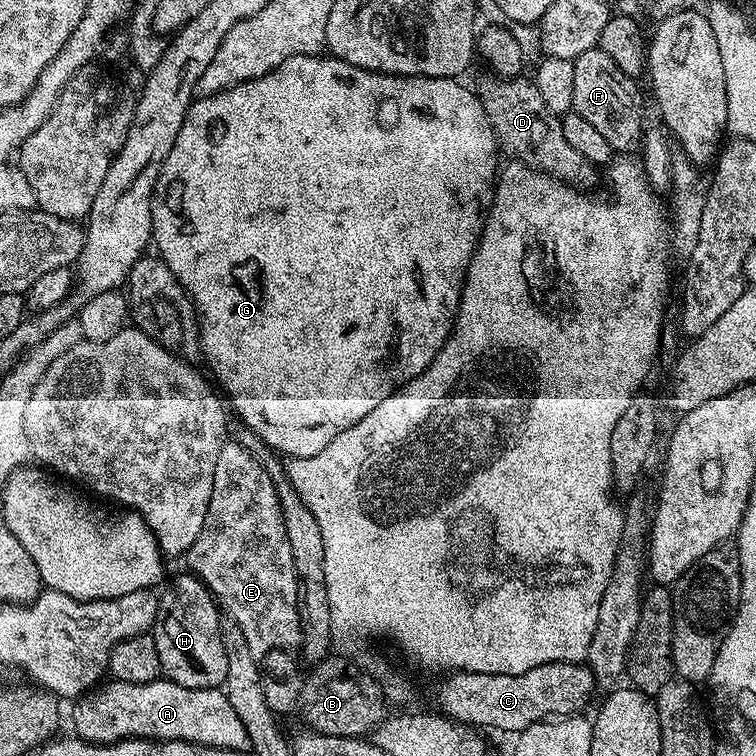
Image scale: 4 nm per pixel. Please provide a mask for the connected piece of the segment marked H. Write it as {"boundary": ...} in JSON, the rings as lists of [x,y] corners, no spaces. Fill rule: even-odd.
{"boundary":[[[185,574],[180,576],[168,589],[158,596],[160,609],[153,622],[150,635],[154,638],[154,646],[158,646],[158,662],[160,671],[167,679],[173,680],[178,686],[192,688],[220,688],[226,678],[228,659],[224,645],[224,632],[220,629],[222,619],[218,601],[208,587],[197,576]]]}

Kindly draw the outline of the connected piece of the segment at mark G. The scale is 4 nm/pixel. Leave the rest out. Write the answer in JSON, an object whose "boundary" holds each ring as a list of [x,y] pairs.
{"boundary":[[[313,54],[286,58],[286,62],[282,62],[266,74],[253,80],[244,80],[240,84],[232,85],[231,88],[223,88],[221,92],[201,95],[193,99],[192,105],[188,107],[188,113],[182,122],[182,130],[178,130],[178,138],[174,138],[174,146],[170,154],[166,154],[166,162],[158,174],[158,182],[154,182],[150,206],[152,244],[160,259],[164,261],[164,265],[171,270],[174,278],[178,278],[178,282],[192,299],[196,319],[200,322],[200,351],[203,359],[208,359],[209,370],[216,375],[215,383],[217,385],[220,383],[224,387],[223,395],[231,411],[233,413],[236,411],[240,415],[239,423],[243,427],[261,436],[265,444],[281,457],[313,456],[318,454],[318,450],[330,446],[330,442],[334,442],[334,438],[338,438],[342,430],[350,430],[350,426],[362,422],[362,418],[366,418],[366,414],[370,414],[370,410],[374,410],[374,406],[378,406],[382,398],[390,398],[399,388],[410,383],[422,370],[426,370],[426,366],[434,362],[438,350],[442,350],[442,346],[452,333],[456,322],[456,311],[460,305],[460,295],[464,289],[464,279],[472,256],[476,253],[480,235],[484,232],[484,221],[488,209],[492,207],[498,175],[498,163],[496,164],[498,145],[494,130],[490,126],[490,118],[475,91],[469,85],[467,88],[466,85],[460,83],[464,82],[451,76],[395,76],[389,72],[371,72],[331,54]]]}

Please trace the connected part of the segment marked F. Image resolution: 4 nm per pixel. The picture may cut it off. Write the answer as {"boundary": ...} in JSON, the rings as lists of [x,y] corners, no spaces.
{"boundary":[[[598,46],[578,54],[574,66],[574,102],[572,111],[582,114],[610,142],[613,153],[628,154],[641,147],[644,139],[644,96],[640,93],[637,77],[622,74]]]}

